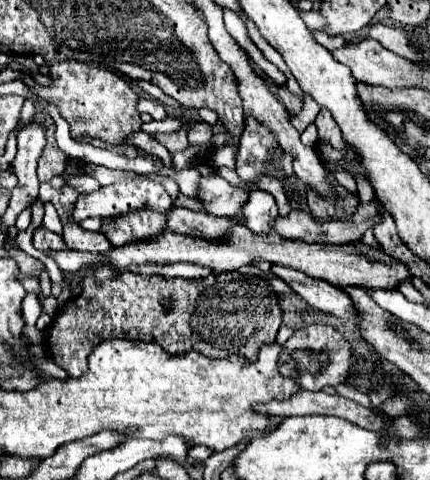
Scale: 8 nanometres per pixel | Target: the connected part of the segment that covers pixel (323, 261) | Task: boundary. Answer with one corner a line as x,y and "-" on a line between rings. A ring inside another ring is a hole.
231,227
231,235
225,237
227,243
217,243
217,241
205,241
205,239
195,239
189,235
179,235
173,231
163,231
157,239
145,241
141,245
127,245
123,249
113,249
109,257
115,261
113,269
123,269
127,265
145,265
149,261
155,261
159,265
175,263
175,261
187,261
195,265
205,265
215,269
217,273
233,271
243,265
251,265
251,259
261,257
269,263
277,263
283,267
299,269
311,277
329,281
333,285
359,285
365,289
387,289
387,291
397,291
399,283
413,277
413,273
387,257
385,253
367,247
363,243
347,243
347,245
325,245
325,243
303,243
303,241
293,241
293,239
283,239
275,231
271,235
257,235
251,233
247,227

